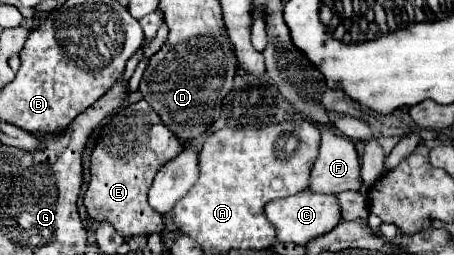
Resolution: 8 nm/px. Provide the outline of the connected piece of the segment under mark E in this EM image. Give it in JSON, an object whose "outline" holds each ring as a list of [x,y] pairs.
{"outline":[[[139,100],[111,116],[109,122],[101,128],[97,144],[91,152],[91,178],[83,196],[87,214],[93,220],[109,220],[123,238],[163,232],[165,220],[149,206],[147,192],[157,170],[171,158],[175,158],[181,150],[183,144],[179,142],[179,138],[169,132],[157,112],[145,100]]]}

